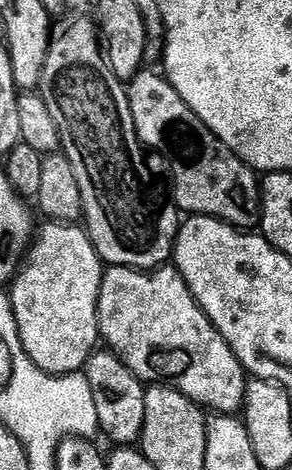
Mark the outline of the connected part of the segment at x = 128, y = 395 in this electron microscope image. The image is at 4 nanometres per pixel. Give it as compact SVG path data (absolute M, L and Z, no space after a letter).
M95 350L84 368L88 385L92 389L92 401L96 401L96 417L101 434L107 435L114 445L134 445L142 438L144 425L144 397L146 387L143 380L137 379L113 351Z

